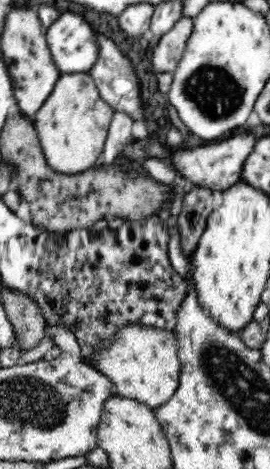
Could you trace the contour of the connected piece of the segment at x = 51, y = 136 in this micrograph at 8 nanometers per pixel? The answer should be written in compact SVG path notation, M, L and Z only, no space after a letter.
M62 73L51 97L34 117L37 139L49 169L61 175L78 175L94 169L105 148L114 114L110 105L102 102L88 73Z

